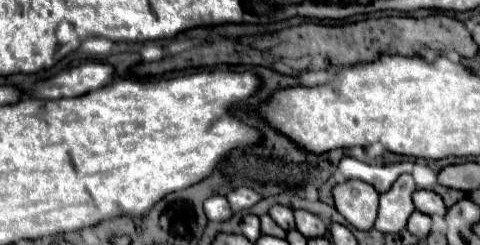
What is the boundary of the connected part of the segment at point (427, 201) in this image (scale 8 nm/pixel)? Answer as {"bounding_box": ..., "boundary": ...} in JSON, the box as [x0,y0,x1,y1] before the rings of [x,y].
{"bounding_box":[412,191,446,215],"boundary":[[[416,191],[412,199],[414,199],[416,209],[426,215],[446,215],[446,205],[442,197],[434,191]]]}

